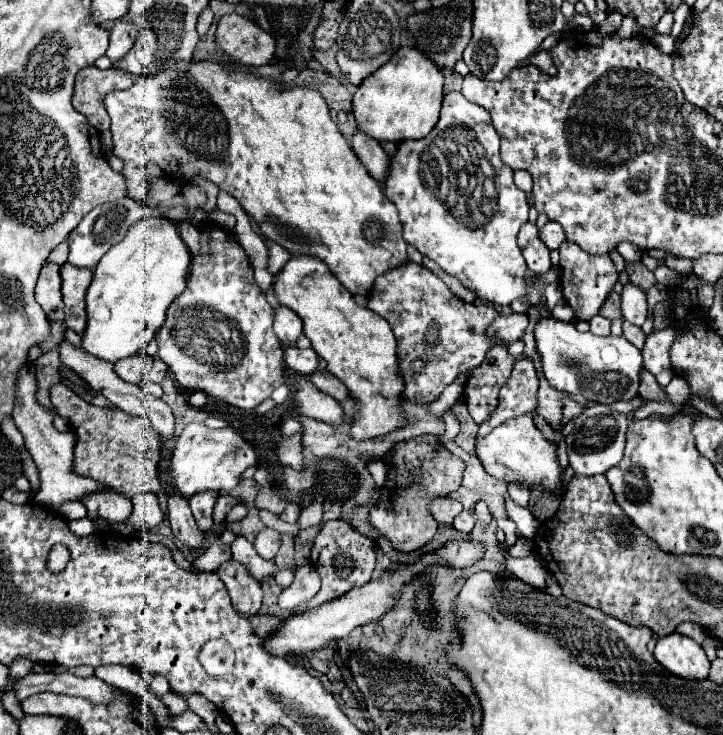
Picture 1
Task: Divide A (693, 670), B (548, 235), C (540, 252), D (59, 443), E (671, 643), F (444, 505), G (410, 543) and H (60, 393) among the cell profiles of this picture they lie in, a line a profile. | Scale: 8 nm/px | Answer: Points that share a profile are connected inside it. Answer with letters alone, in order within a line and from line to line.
A E
B
C
D
F
G
H

